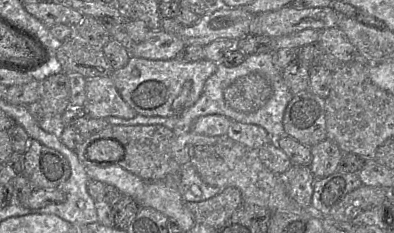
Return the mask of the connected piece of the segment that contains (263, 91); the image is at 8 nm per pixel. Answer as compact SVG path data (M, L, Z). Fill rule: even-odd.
M253 72L234 80L224 91L224 99L236 111L253 113L262 108L272 94L271 82L264 75Z

